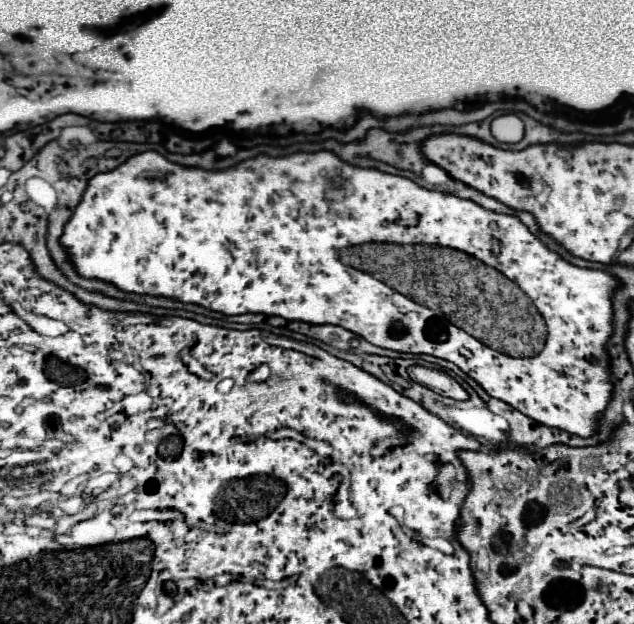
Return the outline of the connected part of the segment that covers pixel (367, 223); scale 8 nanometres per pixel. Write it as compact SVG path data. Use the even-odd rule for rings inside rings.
M146 151L146 153L130 157L118 169L108 171L108 173L98 173L96 177L90 179L88 189L84 193L84 199L80 201L80 205L74 211L74 215L66 223L66 229L64 229L64 235L62 235L60 241L68 249L70 259L74 263L76 271L82 277L104 279L108 283L114 283L118 289L122 289L126 293L150 293L150 295L170 297L170 299L184 301L184 303L196 303L196 305L208 307L212 311L220 311L224 315L264 313L264 315L280 315L280 317L284 317L288 321L306 321L306 323L316 323L316 325L334 323L334 325L340 325L344 329L354 331L356 335L360 335L366 341L370 341L370 343L374 343L378 347L384 347L384 349L394 349L394 351L400 351L400 353L414 353L414 355L428 353L428 355L442 357L446 361L454 361L466 375L476 379L492 397L498 397L498 399L506 401L508 405L512 405L514 409L522 411L524 415L532 417L538 423L544 423L548 427L558 427L558 429L570 431L570 433L580 435L580 437L590 437L590 435L594 435L598 431L598 419L600 419L602 411L606 409L606 405L610 401L610 395L612 395L610 357L606 353L606 341L612 335L612 301L610 301L610 297L612 297L614 289L618 287L616 277L612 277L612 275L608 275L604 271L580 269L580 267L570 265L558 253L554 253L546 245L542 245L540 239L534 237L528 231L528 227L522 225L514 215L492 213L488 209L476 205L474 201L460 199L460 197L454 197L454 195L446 195L446 193L440 193L440 191L424 189L424 187L416 185L414 181L410 181L406 177L386 175L386 173L376 171L376 169L352 167L352 165L344 163L342 159L338 159L332 151L294 153L294 155L288 155L288 157L258 155L254 159L248 159L248 161L240 163L240 165L232 167L230 171L216 171L216 173L208 173L204 169L180 167L176 163L166 161L156 151ZM370 241L446 245L446 247L452 247L452 249L458 249L458 251L464 251L464 253L472 253L480 261L486 261L486 265L494 265L500 273L504 273L508 279L512 279L526 295L530 295L530 299L536 303L538 311L542 313L542 317L546 321L546 327L548 327L548 339L546 339L546 345L544 345L542 353L536 355L536 357L506 357L506 355L500 355L496 351L490 351L490 347L482 345L478 339L470 337L468 333L462 333L462 329L458 329L456 325L452 325L444 317L438 317L432 309L426 309L424 305L418 305L416 301L410 301L408 297L396 295L394 289L390 289L388 285L382 285L380 281L376 281L368 273L356 273L356 269L346 267L344 263L340 263L340 259L336 259L336 251L338 249L360 245L360 243L370 243Z

